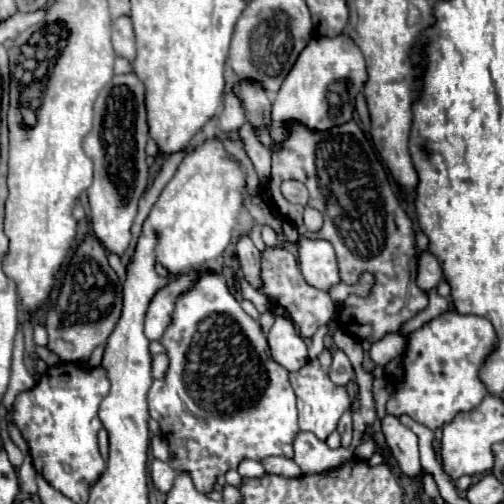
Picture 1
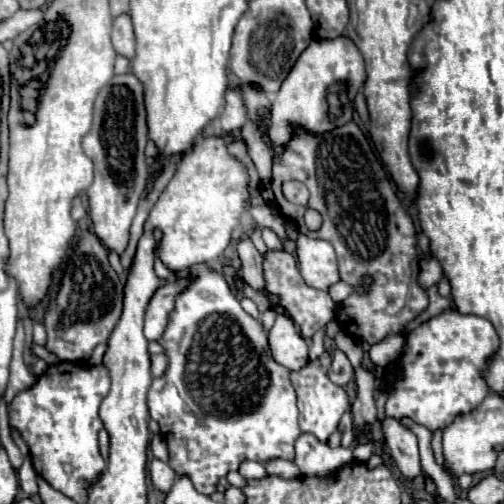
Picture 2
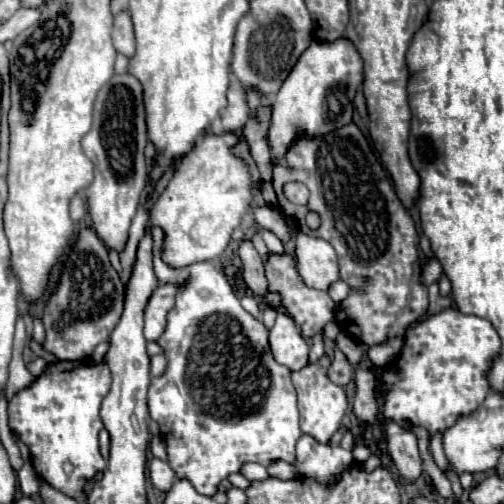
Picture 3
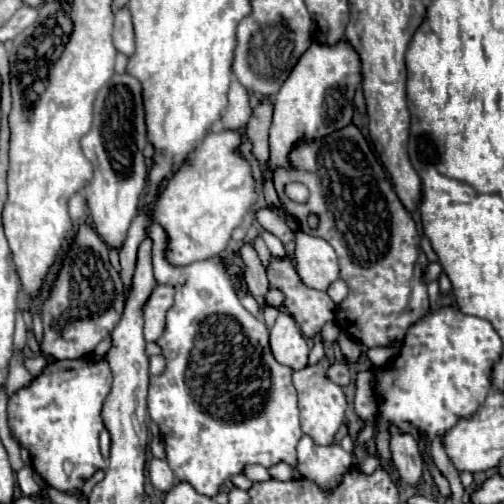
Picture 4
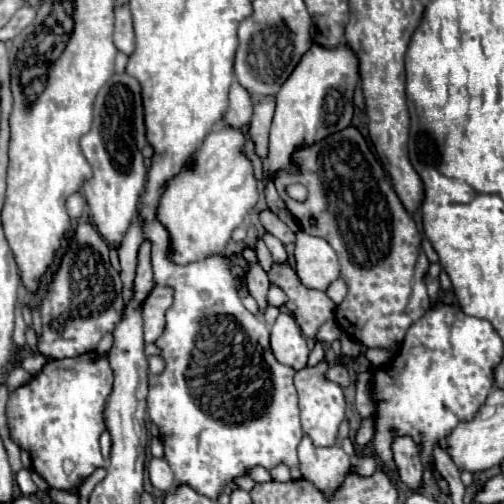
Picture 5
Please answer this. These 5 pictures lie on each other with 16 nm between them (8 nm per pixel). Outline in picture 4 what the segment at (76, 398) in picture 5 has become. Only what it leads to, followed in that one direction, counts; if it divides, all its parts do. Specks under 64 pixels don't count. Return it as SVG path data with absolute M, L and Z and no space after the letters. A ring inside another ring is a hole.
M92 354L72 360L52 360L24 388L8 400L8 426L32 458L34 470L48 486L80 496L80 486L98 468L104 468L98 436L104 430L102 406L112 388L112 370L106 356L94 360Z

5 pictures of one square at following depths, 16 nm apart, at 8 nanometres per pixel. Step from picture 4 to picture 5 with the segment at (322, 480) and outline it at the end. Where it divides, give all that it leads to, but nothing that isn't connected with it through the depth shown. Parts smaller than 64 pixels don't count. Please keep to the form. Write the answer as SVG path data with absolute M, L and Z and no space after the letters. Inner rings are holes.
M308 436L302 438L300 448L300 470L304 480L312 482L326 498L332 498L350 474L350 460L340 446L316 448Z

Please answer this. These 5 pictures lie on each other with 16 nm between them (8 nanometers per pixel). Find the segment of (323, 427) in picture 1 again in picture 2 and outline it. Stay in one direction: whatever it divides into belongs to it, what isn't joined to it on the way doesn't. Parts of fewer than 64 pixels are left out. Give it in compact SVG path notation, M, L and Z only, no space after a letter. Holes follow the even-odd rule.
M324 352L316 362L308 362L302 370L292 372L292 386L298 394L298 410L300 410L300 430L316 436L320 442L328 442L328 438L338 430L340 418L348 410L348 396L342 386L336 386L328 378L330 368L330 356Z

